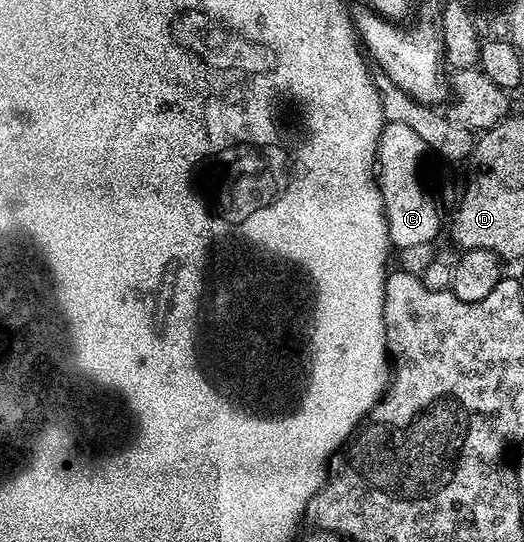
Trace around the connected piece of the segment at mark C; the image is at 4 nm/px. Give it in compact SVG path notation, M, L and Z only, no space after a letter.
M385 123L377 146L377 186L383 196L389 243L397 249L433 243L440 230L438 206L435 200L424 192L424 184L420 178L424 156L427 154L425 141L419 139L419 135L406 124Z

